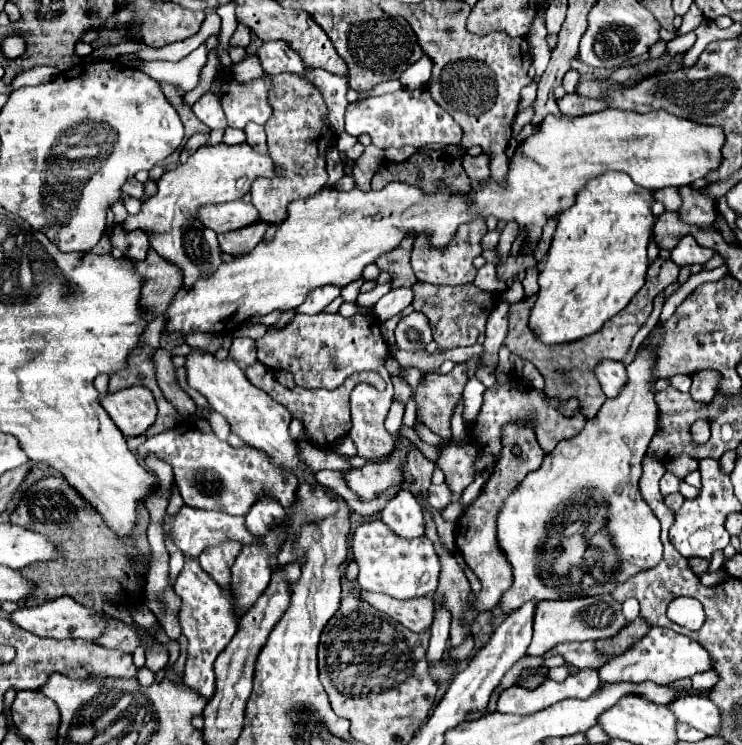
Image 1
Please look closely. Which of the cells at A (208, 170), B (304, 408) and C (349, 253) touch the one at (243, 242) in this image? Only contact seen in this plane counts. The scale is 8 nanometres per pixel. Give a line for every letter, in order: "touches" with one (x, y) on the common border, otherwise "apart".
A: touches (219, 243)
B: apart
C: touches (248, 251)

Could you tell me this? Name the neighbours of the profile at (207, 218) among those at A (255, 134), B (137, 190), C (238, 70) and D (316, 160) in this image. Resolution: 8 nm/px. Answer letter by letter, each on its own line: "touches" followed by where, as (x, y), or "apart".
A: apart
B: apart
C: apart
D: touches (256, 209)

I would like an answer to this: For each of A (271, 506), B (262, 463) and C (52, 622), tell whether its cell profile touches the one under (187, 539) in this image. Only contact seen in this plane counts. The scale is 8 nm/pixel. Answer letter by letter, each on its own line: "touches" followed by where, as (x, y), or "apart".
A: touches (248, 529)
B: touches (213, 509)
C: apart

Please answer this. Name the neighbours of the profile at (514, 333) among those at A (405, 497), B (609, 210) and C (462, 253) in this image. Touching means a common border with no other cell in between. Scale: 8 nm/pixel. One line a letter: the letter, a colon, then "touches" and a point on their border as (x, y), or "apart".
A: apart
B: touches (590, 333)
C: apart

